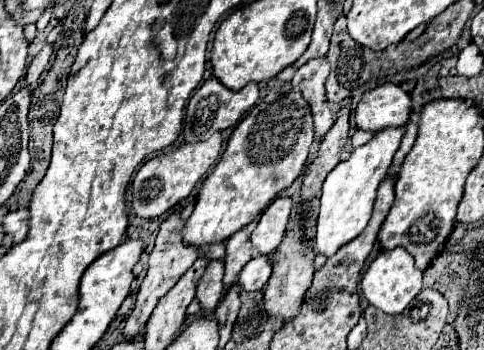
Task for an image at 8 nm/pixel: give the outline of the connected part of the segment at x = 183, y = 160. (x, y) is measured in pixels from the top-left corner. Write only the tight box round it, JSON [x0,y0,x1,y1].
[131,133,221,219]

